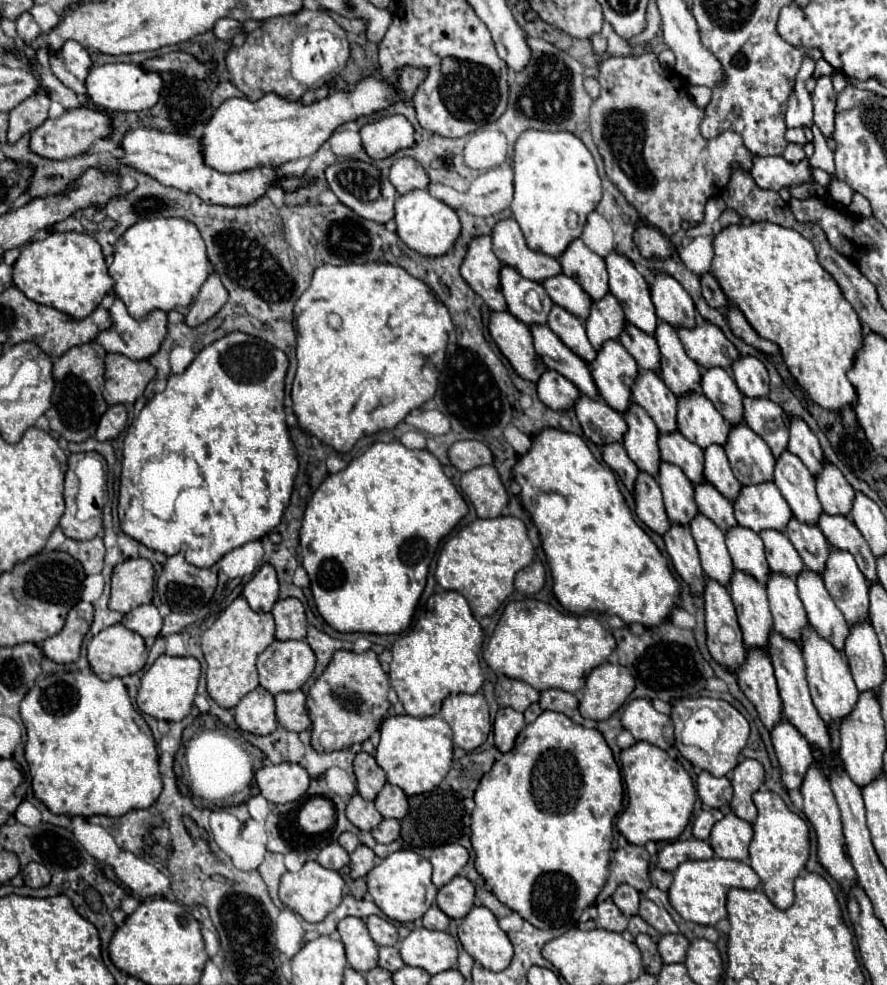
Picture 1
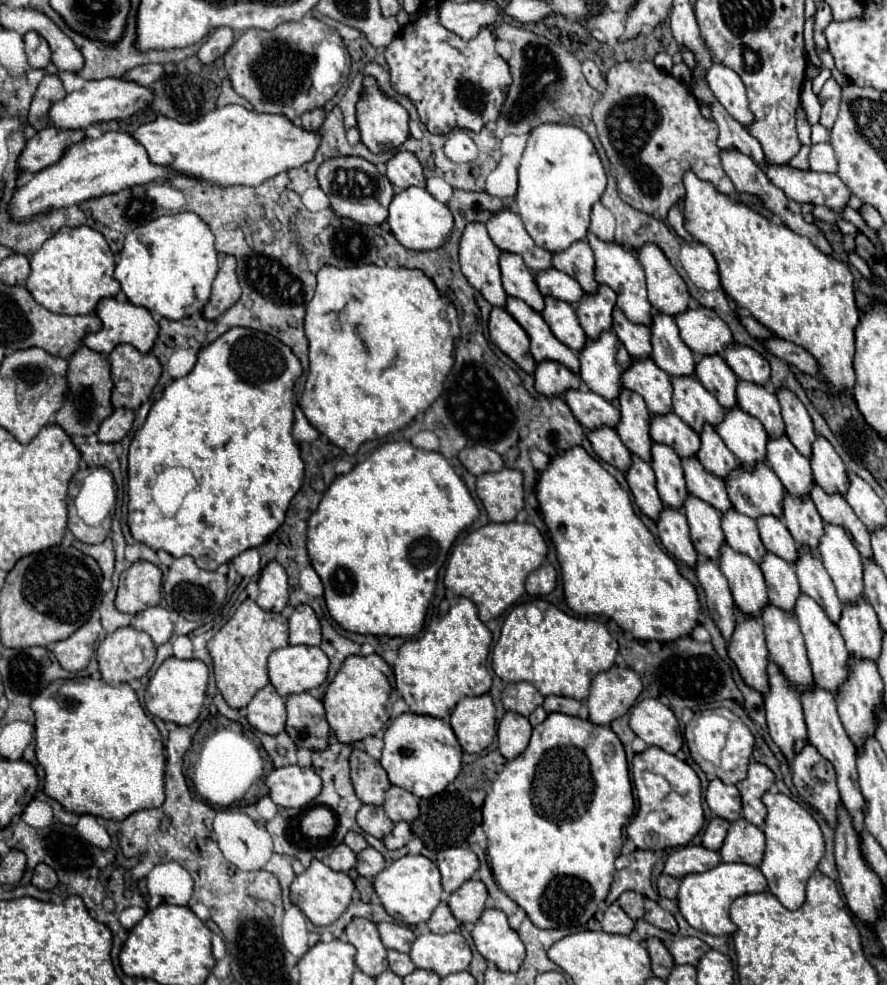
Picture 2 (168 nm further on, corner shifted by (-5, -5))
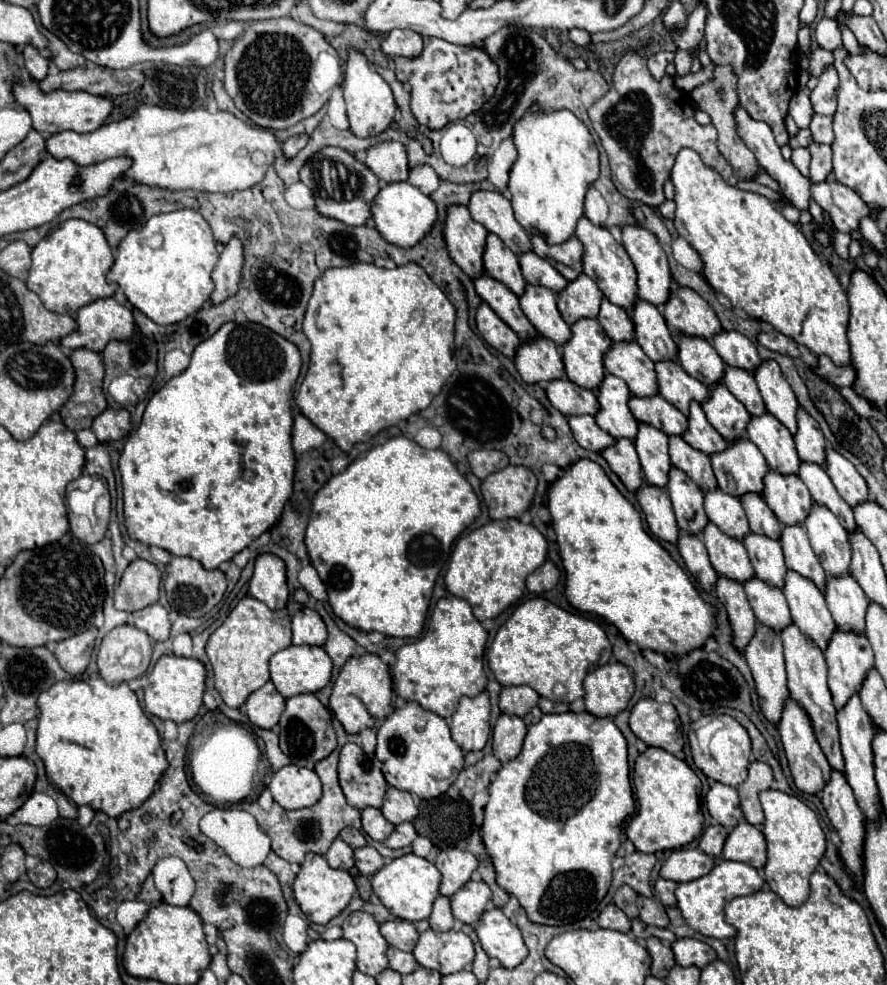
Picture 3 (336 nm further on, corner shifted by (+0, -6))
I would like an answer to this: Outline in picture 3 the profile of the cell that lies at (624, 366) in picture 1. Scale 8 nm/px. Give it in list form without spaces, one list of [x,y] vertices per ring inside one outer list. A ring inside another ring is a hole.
[[[587,318],[571,326],[571,340],[565,344],[565,372],[571,382],[587,390],[599,390],[605,378],[605,354],[613,340],[605,334],[599,322]]]

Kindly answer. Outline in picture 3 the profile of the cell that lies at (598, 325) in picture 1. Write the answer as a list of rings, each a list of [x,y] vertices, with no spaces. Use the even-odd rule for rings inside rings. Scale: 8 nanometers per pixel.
[[[585,274],[569,282],[567,288],[561,294],[557,294],[559,312],[569,326],[573,326],[583,318],[597,318],[601,300],[603,300],[603,292]]]

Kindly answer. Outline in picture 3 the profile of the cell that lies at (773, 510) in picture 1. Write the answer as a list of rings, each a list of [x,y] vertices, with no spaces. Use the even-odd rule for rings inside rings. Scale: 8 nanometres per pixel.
[[[747,438],[729,444],[725,452],[711,456],[713,472],[717,476],[717,484],[725,494],[741,498],[745,494],[763,496],[763,480],[769,474],[769,466]]]

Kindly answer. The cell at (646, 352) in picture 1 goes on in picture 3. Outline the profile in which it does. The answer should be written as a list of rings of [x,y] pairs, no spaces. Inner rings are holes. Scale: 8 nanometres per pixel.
[[[607,298],[601,304],[601,312],[597,316],[599,324],[603,326],[603,330],[607,332],[607,336],[611,336],[613,342],[629,342],[633,340],[633,320],[629,316],[629,312],[625,312],[623,308],[611,304]]]

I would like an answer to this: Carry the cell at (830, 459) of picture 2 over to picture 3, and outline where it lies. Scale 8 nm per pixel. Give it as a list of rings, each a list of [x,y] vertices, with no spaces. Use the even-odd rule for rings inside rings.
[[[799,408],[797,424],[799,424],[799,430],[795,434],[795,446],[797,446],[799,458],[803,462],[823,466],[825,464],[825,438],[823,438],[819,424],[803,408]]]

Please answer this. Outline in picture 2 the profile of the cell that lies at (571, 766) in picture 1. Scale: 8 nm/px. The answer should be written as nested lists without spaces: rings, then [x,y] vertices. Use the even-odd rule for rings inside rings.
[[[550,713],[544,723],[534,727],[532,739],[530,739],[530,745],[526,747],[526,751],[520,757],[508,761],[504,765],[502,773],[494,781],[492,791],[488,793],[488,797],[484,801],[482,827],[484,827],[486,839],[488,839],[488,855],[492,861],[494,879],[500,885],[500,889],[526,911],[526,915],[530,917],[530,921],[536,927],[540,927],[540,929],[560,929],[560,927],[572,929],[578,925],[586,925],[586,921],[596,913],[598,905],[606,899],[606,895],[610,891],[610,883],[612,883],[612,875],[614,875],[614,861],[622,849],[622,827],[628,823],[632,813],[634,813],[634,797],[632,797],[632,783],[630,783],[630,775],[628,775],[628,761],[626,761],[624,747],[622,747],[620,739],[616,737],[616,733],[610,727],[594,725],[592,721],[584,721],[580,717],[572,717],[572,715],[564,715],[564,713]]]

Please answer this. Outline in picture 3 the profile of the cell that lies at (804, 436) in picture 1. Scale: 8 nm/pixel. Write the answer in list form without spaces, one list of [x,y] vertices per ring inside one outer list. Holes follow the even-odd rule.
[[[775,360],[763,362],[755,372],[757,386],[765,400],[767,412],[773,414],[791,434],[797,432],[797,410],[799,402],[787,380],[783,378],[779,364]]]

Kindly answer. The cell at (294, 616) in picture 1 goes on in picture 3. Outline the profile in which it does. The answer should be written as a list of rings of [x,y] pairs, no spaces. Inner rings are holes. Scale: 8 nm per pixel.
[[[303,608],[295,612],[291,620],[291,630],[293,630],[293,644],[323,646],[327,638],[327,630],[321,616],[311,608]]]

